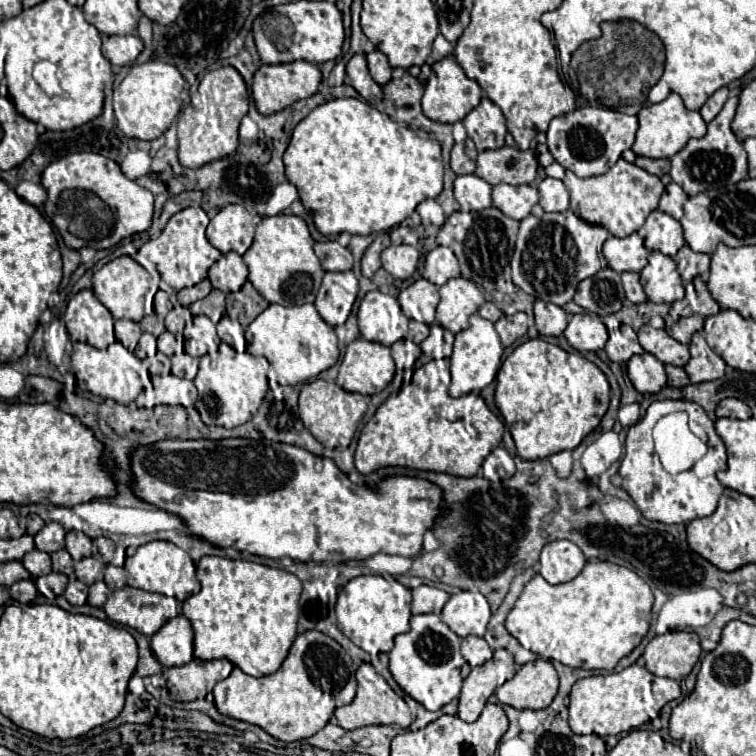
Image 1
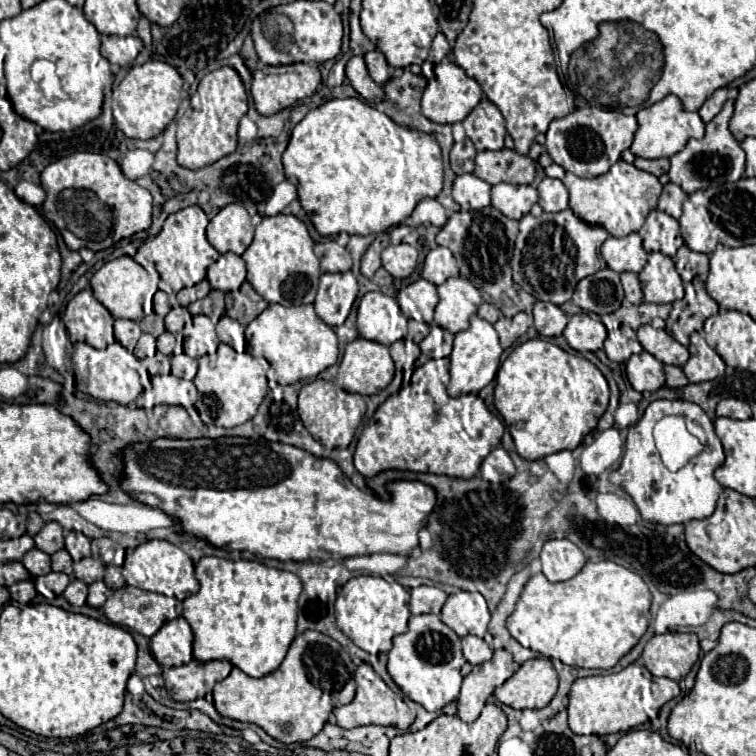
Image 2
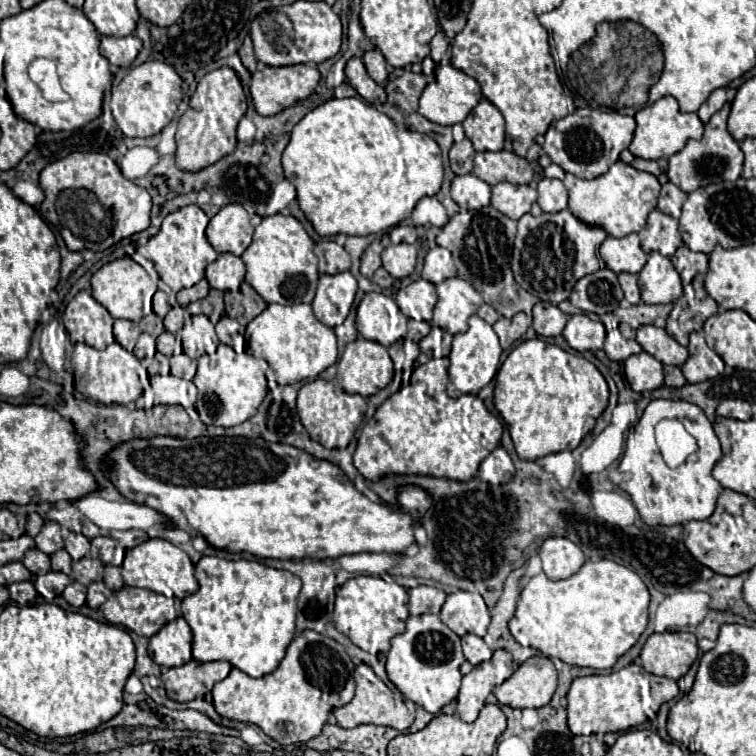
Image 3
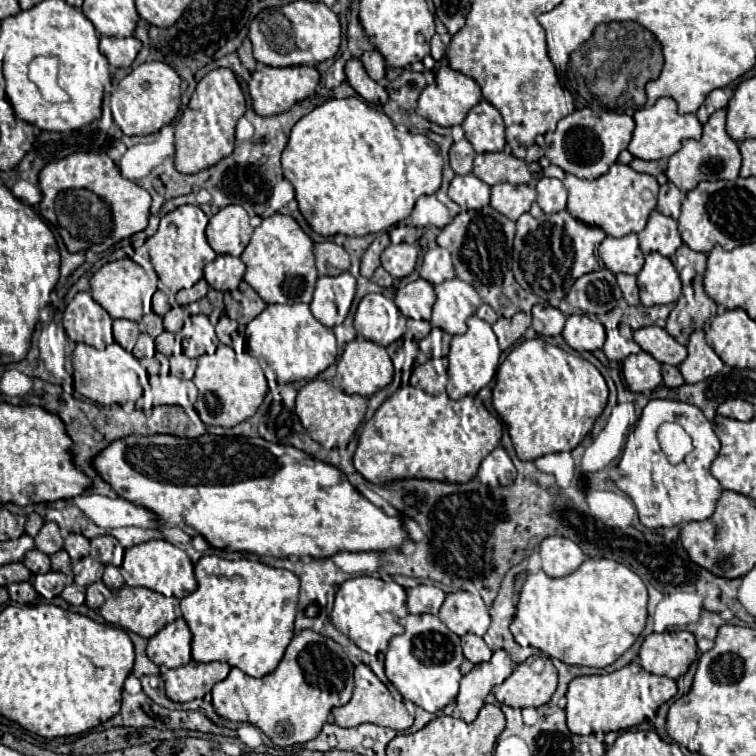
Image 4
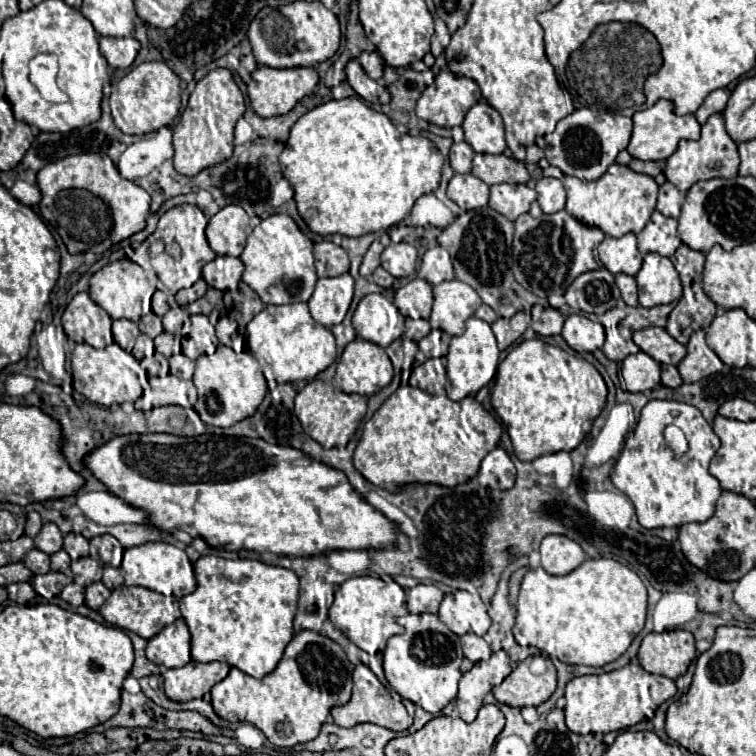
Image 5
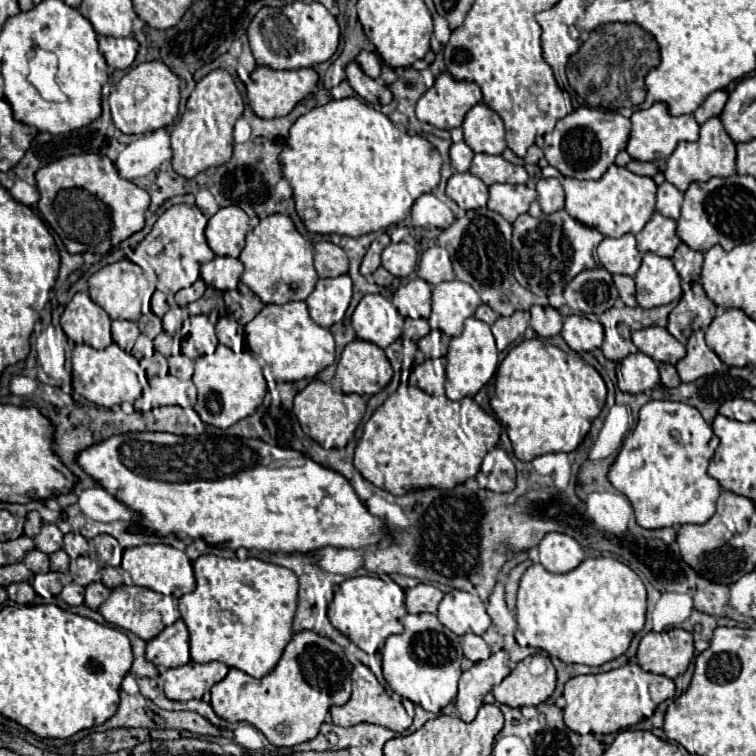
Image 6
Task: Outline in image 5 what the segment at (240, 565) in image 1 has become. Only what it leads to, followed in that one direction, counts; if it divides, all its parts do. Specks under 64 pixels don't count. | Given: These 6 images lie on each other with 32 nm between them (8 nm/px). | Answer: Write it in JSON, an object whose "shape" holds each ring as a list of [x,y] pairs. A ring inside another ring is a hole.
{"shape":[[[202,556],[196,564],[194,564],[194,576],[196,576],[196,590],[188,596],[184,596],[180,600],[180,612],[182,612],[182,618],[186,620],[188,628],[190,628],[190,634],[192,634],[192,660],[194,662],[226,662],[228,666],[234,666],[254,678],[264,678],[266,674],[270,674],[276,664],[280,662],[282,654],[284,654],[284,648],[288,646],[288,642],[292,640],[294,636],[294,628],[292,628],[292,622],[294,622],[294,614],[296,614],[296,602],[298,602],[298,576],[292,572],[292,570],[286,570],[286,568],[278,568],[278,566],[268,566],[268,564],[262,564],[258,560],[224,560],[224,558],[218,558],[218,556]]]}

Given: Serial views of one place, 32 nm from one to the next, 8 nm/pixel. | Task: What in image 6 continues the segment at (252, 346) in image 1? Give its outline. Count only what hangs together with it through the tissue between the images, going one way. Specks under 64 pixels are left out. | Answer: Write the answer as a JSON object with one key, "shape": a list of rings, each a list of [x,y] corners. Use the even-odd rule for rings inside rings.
{"shape":[[[306,302],[264,306],[262,312],[246,324],[246,342],[250,350],[272,368],[276,382],[298,382],[302,378],[312,380],[326,366],[334,364],[336,358],[332,332],[310,318]]]}

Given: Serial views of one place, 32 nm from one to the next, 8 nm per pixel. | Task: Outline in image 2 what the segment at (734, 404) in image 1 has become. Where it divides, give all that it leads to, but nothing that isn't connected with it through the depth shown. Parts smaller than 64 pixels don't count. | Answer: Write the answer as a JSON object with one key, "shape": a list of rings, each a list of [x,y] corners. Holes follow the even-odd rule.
{"shape":[[[724,398],[724,400],[720,400],[720,404],[716,408],[716,416],[748,420],[752,416],[752,412],[750,412],[750,406],[746,402],[736,400],[736,398]]]}

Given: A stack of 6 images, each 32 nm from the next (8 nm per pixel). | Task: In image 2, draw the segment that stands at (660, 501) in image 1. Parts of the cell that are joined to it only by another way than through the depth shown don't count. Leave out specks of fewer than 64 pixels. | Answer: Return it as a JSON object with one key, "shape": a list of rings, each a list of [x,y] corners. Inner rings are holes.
{"shape":[[[654,400],[646,408],[646,412],[638,420],[638,424],[628,428],[626,452],[624,452],[618,472],[624,476],[622,488],[632,496],[634,504],[638,506],[638,510],[646,522],[658,522],[658,524],[666,524],[666,526],[668,524],[686,524],[694,518],[708,518],[714,512],[716,500],[720,498],[720,492],[724,490],[720,486],[720,482],[714,478],[714,470],[724,464],[724,458],[726,458],[724,448],[722,448],[720,438],[714,432],[714,424],[698,404],[692,404],[686,400]],[[668,414],[686,416],[688,430],[696,438],[700,438],[700,442],[704,444],[704,452],[700,456],[696,456],[694,462],[690,462],[686,468],[682,468],[680,476],[674,476],[672,472],[668,472],[664,468],[664,464],[656,452],[654,438],[652,438],[654,424],[662,416],[668,416]]]}

